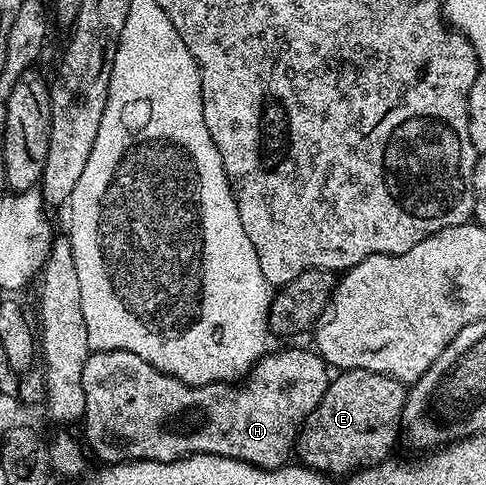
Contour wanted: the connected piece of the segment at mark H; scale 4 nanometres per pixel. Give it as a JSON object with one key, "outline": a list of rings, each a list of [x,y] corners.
{"outline":[[[307,349],[268,353],[247,374],[243,383],[247,385],[225,381],[187,385],[173,375],[157,371],[157,367],[145,363],[141,355],[133,355],[133,351],[93,351],[89,359],[85,359],[85,375],[81,375],[81,383],[85,383],[82,436],[90,452],[95,452],[100,462],[108,465],[120,465],[122,461],[176,461],[189,455],[208,453],[241,459],[262,469],[280,469],[292,460],[299,430],[317,403],[321,403],[329,384],[327,362],[318,353]]]}

